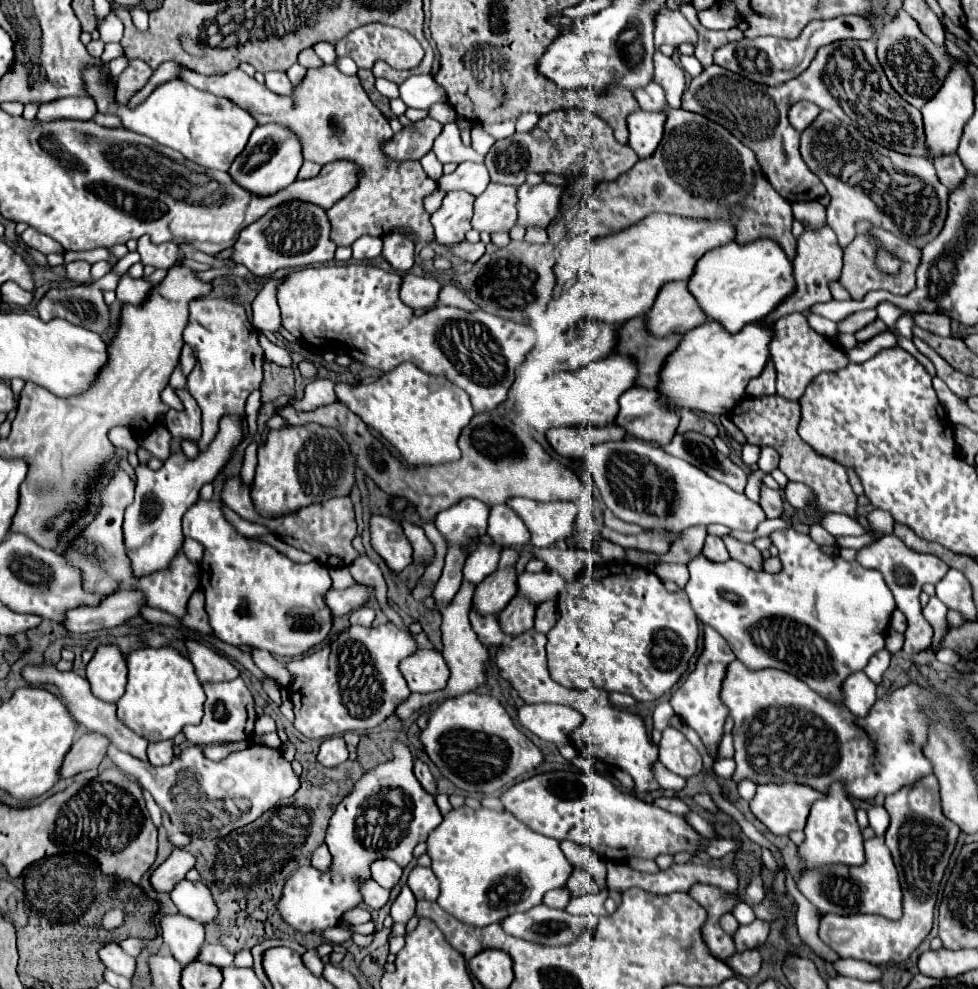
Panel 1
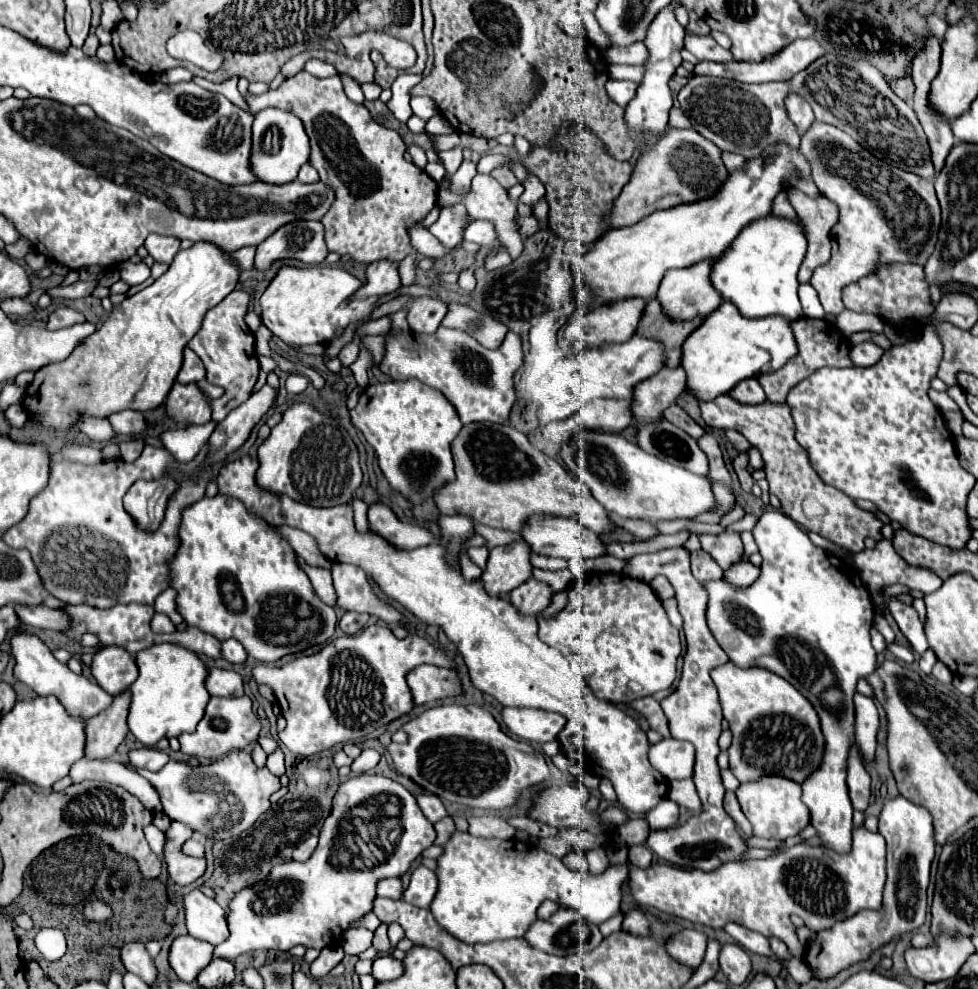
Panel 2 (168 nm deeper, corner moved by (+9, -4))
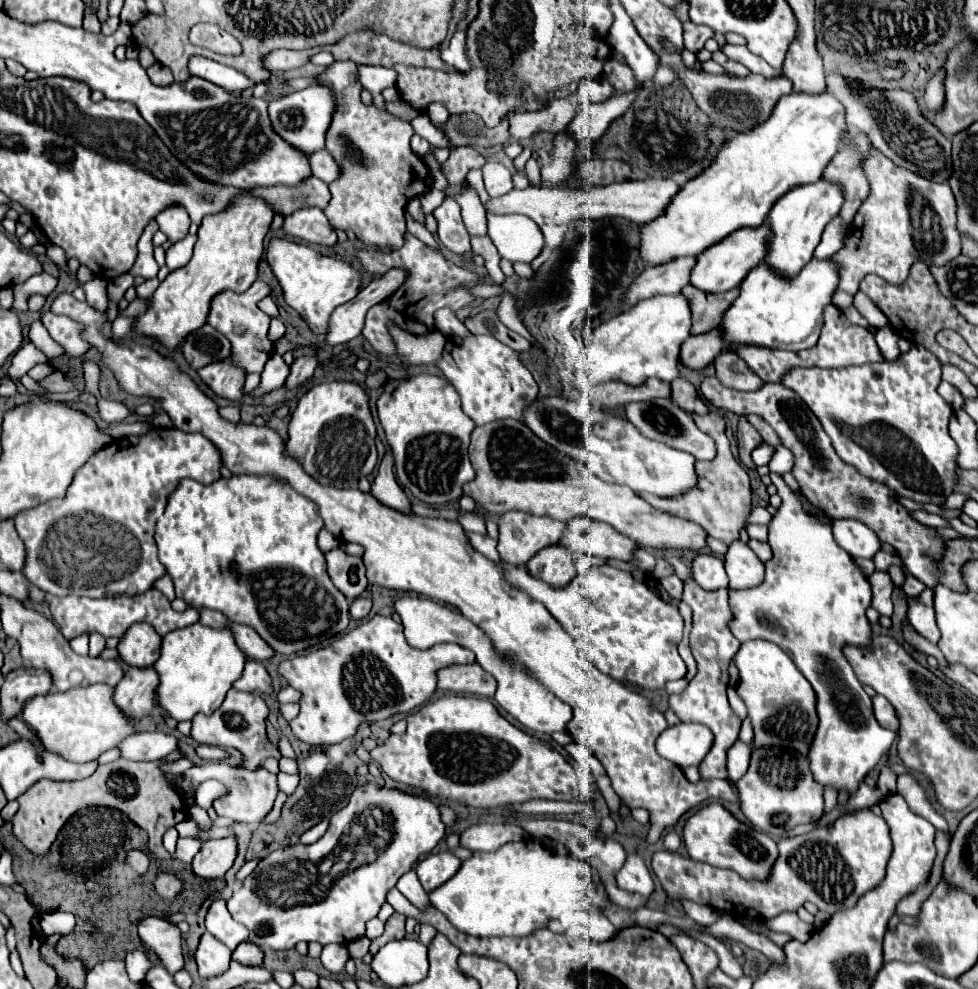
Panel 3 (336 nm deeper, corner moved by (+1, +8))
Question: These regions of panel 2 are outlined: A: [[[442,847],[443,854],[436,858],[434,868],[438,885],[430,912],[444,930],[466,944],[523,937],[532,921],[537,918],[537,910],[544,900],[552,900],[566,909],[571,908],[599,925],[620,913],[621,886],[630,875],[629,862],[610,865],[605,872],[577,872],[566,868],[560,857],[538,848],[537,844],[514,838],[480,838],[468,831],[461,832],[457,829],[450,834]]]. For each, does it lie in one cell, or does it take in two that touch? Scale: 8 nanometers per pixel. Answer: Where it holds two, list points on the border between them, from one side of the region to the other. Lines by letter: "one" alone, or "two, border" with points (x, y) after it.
A: one

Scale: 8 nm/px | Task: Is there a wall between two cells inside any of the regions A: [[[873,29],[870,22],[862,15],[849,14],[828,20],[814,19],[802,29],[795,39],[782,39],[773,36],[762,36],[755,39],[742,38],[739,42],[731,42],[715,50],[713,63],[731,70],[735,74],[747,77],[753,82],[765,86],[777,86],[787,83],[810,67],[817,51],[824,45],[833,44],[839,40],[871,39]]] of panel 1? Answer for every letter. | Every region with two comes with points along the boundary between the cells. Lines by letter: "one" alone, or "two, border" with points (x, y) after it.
A: one

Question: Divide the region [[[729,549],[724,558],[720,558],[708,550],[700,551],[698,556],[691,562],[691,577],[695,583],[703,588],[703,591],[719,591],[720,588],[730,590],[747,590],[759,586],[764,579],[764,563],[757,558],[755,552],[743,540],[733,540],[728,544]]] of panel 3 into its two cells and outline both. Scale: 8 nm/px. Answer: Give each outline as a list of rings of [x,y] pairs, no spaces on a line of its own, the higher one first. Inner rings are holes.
[[[733,540],[728,546],[728,552],[723,558],[728,589],[747,590],[759,586],[764,579],[764,563],[743,540]]]
[[[708,550],[700,551],[691,562],[691,577],[703,591],[719,591],[728,588],[728,576],[722,558]]]

